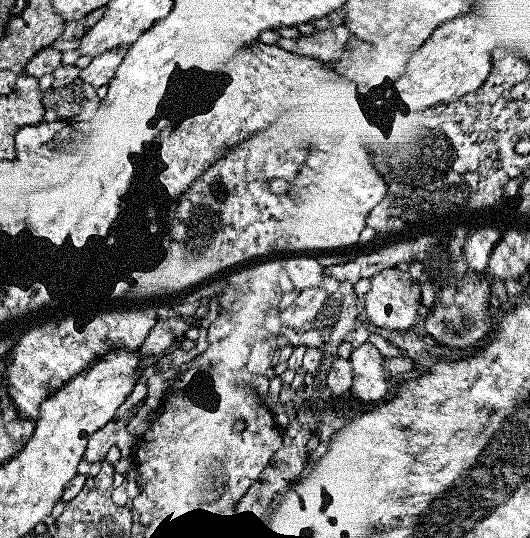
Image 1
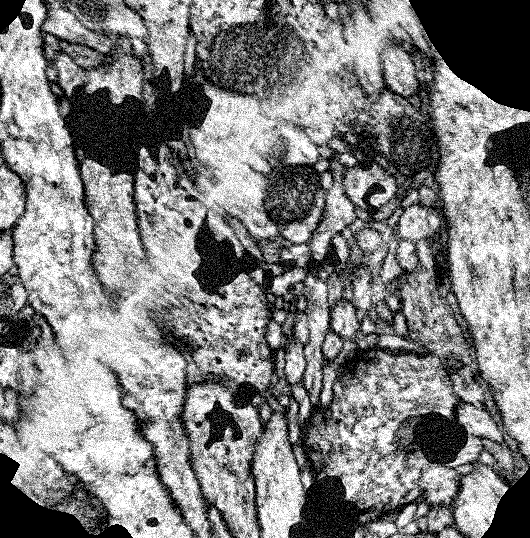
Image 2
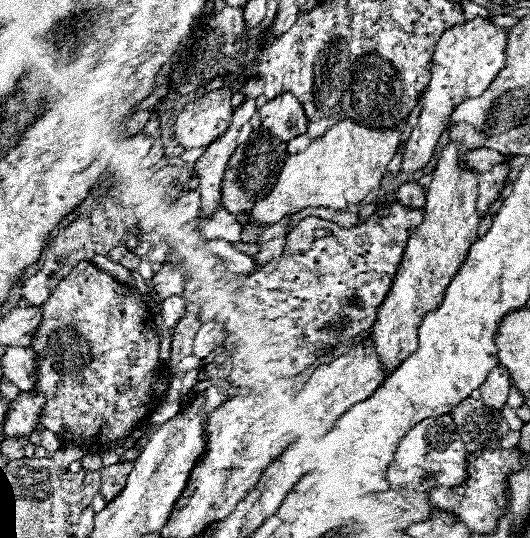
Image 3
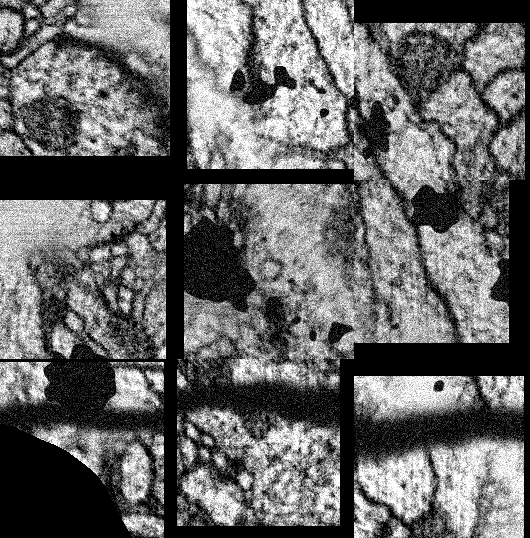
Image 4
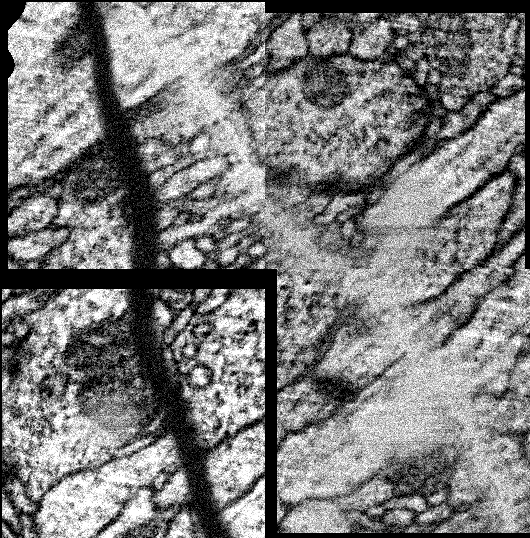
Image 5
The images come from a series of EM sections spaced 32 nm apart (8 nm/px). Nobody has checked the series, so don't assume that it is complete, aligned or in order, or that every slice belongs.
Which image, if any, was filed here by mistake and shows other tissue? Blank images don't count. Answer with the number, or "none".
none

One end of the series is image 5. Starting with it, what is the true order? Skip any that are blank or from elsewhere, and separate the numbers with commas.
5, 2, 3, 1, 4

